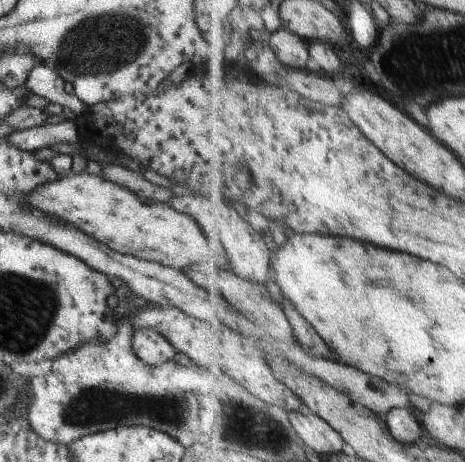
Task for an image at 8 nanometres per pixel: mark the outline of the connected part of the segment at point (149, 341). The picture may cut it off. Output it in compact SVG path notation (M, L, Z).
M153 328L134 330L132 351L138 359L149 366L157 366L165 361L178 358L171 343Z

